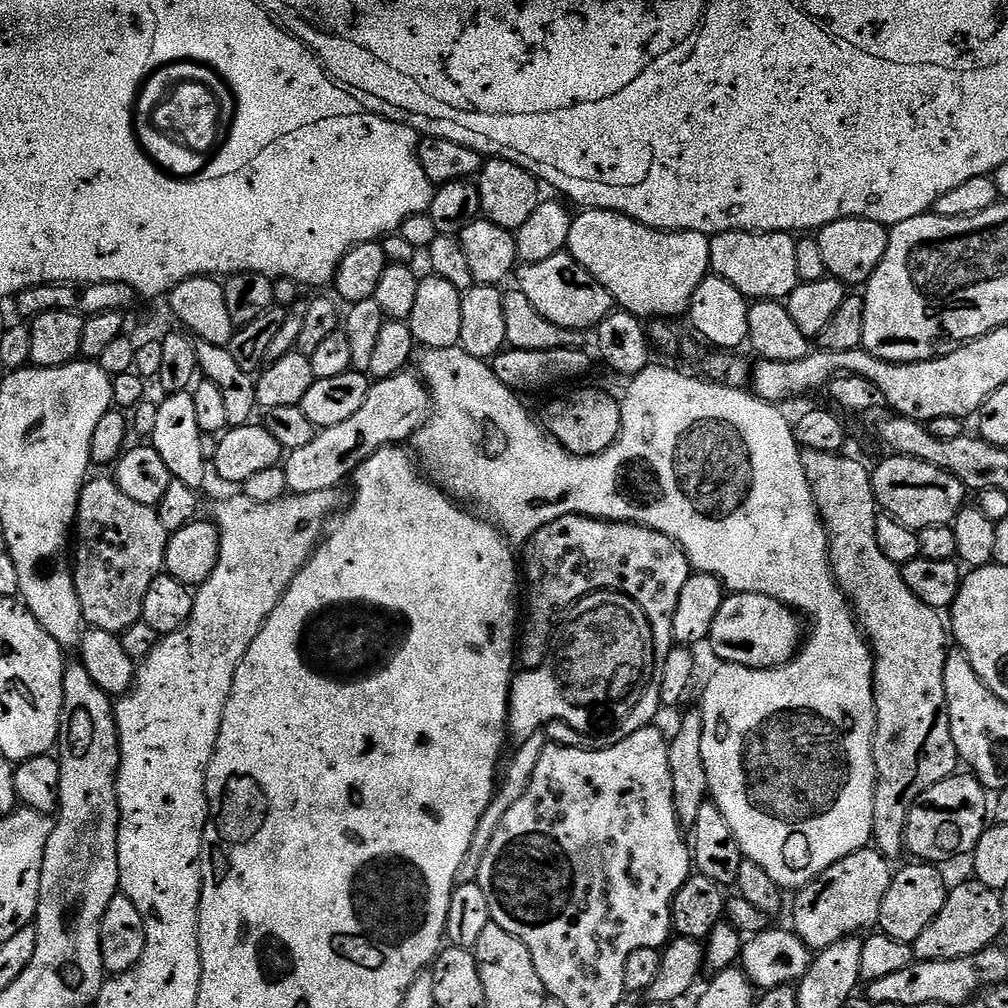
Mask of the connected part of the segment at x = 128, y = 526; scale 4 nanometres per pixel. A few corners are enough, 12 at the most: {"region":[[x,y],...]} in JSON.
{"region":[[89,479],[74,525],[85,625],[141,623],[170,533]]}

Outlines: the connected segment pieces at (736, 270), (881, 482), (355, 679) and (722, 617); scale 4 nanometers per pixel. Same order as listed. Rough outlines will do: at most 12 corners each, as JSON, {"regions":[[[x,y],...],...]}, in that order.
{"regions":[[[720,232],[710,268],[749,301],[801,283],[790,232]],[[888,454],[871,469],[876,503],[902,526],[951,524],[954,474]],[[332,600],[304,620],[296,656],[336,688],[404,652],[400,608]],[[757,592],[725,595],[707,643],[717,661],[787,664],[801,617]]]}

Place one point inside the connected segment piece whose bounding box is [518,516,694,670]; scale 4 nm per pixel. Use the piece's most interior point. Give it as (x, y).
(573, 556)

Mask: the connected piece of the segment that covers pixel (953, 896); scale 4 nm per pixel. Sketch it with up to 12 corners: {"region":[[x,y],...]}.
{"region":[[949,889],[913,957],[950,962],[993,947],[1004,928],[997,889]]}

